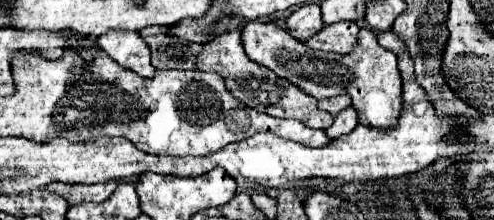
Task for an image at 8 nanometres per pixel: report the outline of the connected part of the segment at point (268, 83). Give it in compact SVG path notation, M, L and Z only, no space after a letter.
M237 28L233 32L219 34L211 44L205 44L201 54L197 56L195 68L203 70L203 72L219 74L225 80L227 90L241 104L247 104L249 108L255 108L257 112L277 116L277 118L295 118L311 128L321 128L321 130L327 130L333 124L333 116L319 110L315 98L307 96L305 92L295 88L287 80L277 78L269 68L263 68L247 58L247 54L243 52L243 46L241 46L241 28Z

